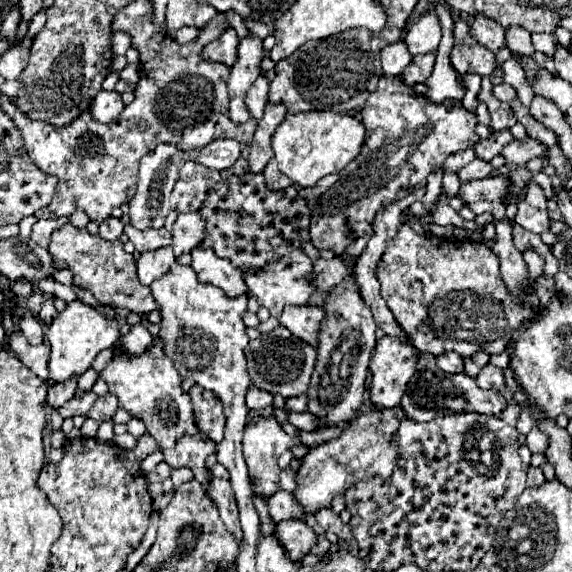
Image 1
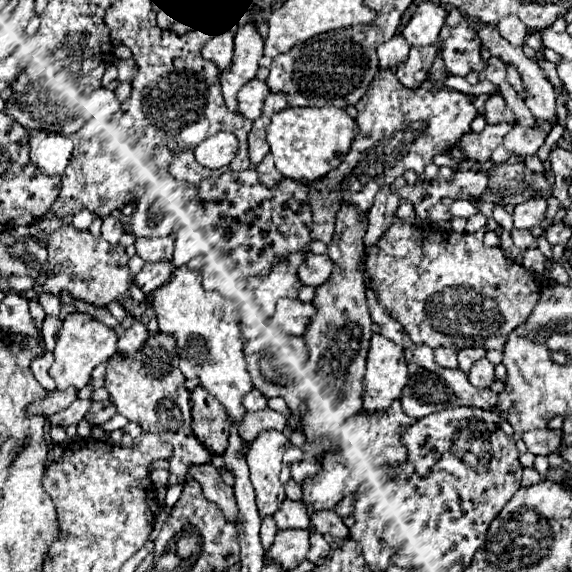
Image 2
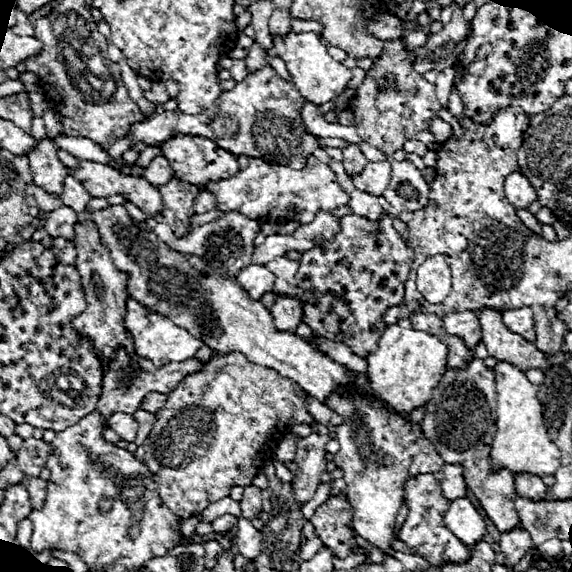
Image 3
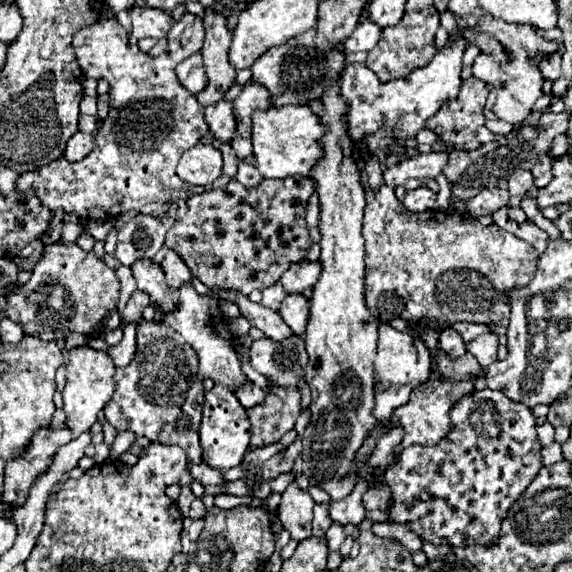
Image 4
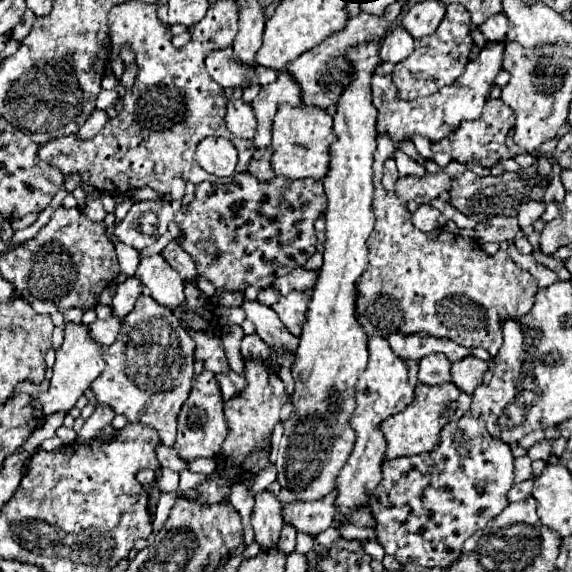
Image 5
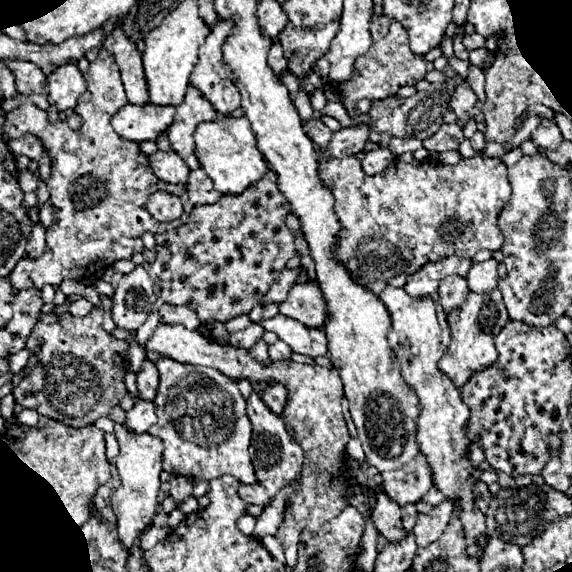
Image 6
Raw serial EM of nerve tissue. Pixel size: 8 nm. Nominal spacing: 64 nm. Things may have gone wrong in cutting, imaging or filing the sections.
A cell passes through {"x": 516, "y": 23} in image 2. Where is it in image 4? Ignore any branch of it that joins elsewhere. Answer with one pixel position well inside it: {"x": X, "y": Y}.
{"x": 465, "y": 3}

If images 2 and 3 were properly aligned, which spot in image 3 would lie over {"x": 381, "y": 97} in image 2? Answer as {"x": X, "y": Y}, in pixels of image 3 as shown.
{"x": 414, "y": 452}

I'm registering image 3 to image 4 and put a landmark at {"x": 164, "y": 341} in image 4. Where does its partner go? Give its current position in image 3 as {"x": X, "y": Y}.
{"x": 305, "y": 154}

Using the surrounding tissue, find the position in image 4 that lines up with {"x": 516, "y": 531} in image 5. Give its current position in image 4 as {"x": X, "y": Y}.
{"x": 546, "y": 498}

